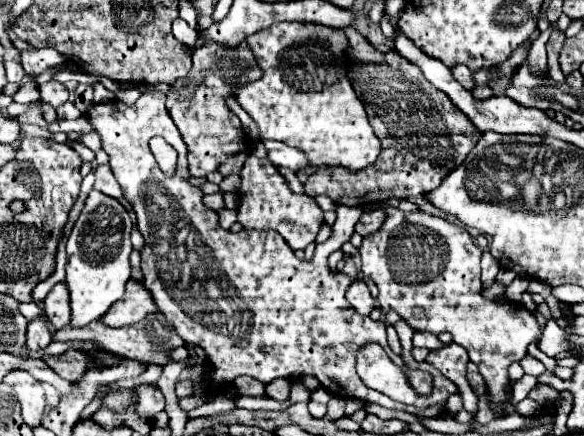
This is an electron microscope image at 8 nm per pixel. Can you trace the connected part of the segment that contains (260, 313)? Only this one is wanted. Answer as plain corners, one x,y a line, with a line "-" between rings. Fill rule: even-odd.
147,91
133,105
125,105
121,101
89,105
83,117
99,133
103,151
109,155
111,171
123,189
123,197
131,203
137,215
137,227
145,239
145,247
141,251
141,269
145,277
143,285
153,295
153,301
159,307
159,311
165,315
165,319
177,329
179,337
187,343
193,343
205,349
209,363
215,367
215,373
207,379
213,387
231,385
233,379
239,375
249,375
265,385
277,377
289,379
299,375
313,375
329,393
339,395
343,399
363,399
369,403
379,403
387,409
415,413
419,417
437,417
439,413
443,413
445,405
417,409
413,405
393,401
387,395
365,387
355,371
359,349
371,341
379,343
397,367
399,363
403,363
403,359
395,355
387,345
387,337
385,337
387,325
383,321
373,321
371,317
357,315
357,311
347,303
345,291
353,283
351,277
347,277
345,273
333,273
327,265
327,257
333,251
339,251
343,243
351,239
355,231
353,227
363,213
361,207
339,205
337,221
331,227
331,237
325,243
319,243
315,247
311,261
305,261
305,259
299,261
279,233
249,231
249,229
231,233
219,225
219,217
217,213
213,213
213,209
205,209
201,187
195,187
189,181
191,175
187,169
187,145
181,139
179,129
173,125
165,109
163,93
-
155,135
161,135
179,153
179,161
175,165
173,175
165,175
159,169
153,153
149,151
149,139
-
201,241
205,241
205,245
211,251
195,251
195,245
201,245

